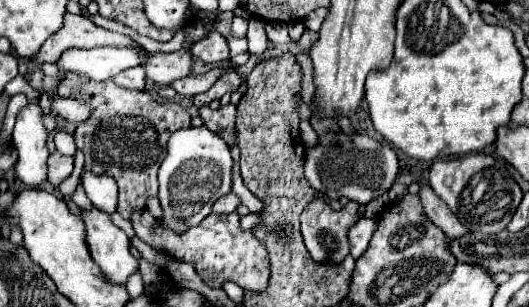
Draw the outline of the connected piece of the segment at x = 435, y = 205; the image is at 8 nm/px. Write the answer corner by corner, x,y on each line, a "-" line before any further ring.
423,185
421,191
419,191
419,195
421,195
421,203
423,203
423,207
425,207
425,213
431,217
431,221
433,221
439,229
445,231
445,235
447,235
449,239
453,239
453,237
463,237
465,233
471,233
469,229
465,229
465,227
461,225
461,221
457,221
457,217
453,217
451,209
433,193
433,189
431,189
429,185

